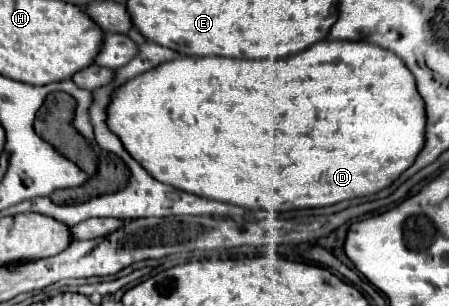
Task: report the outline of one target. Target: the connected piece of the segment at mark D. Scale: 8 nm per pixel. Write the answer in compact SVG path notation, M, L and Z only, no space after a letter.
M325 39L307 47L305 51L285 59L231 59L231 57L177 57L165 61L117 87L107 105L109 131L119 137L125 151L141 163L141 167L165 185L173 185L179 191L193 193L197 197L215 199L245 209L265 209L271 213L325 207L345 199L373 195L389 187L417 157L421 145L425 145L425 107L417 95L411 71L397 55L371 43L361 41L331 41Z

